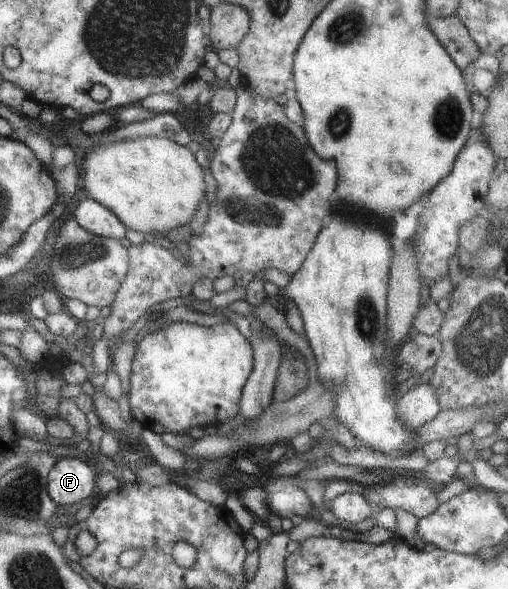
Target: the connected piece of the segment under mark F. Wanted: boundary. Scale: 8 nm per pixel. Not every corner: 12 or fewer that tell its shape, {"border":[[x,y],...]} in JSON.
{"border":[[58,458],[47,493],[59,508],[91,500],[96,467]]}

